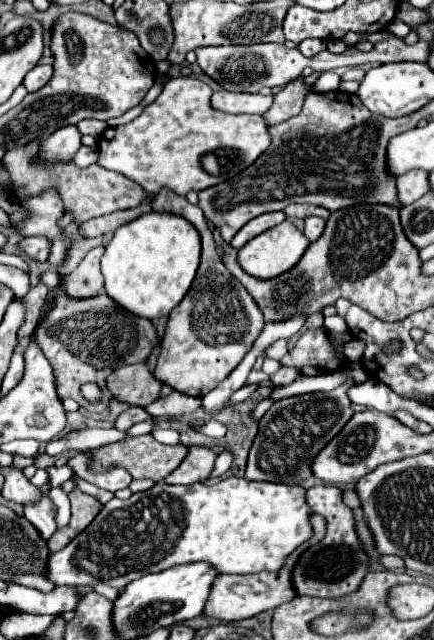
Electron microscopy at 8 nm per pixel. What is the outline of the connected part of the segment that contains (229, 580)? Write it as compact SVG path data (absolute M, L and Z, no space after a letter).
M300 545L292 555L286 557L286 563L282 565L282 569L272 571L272 573L262 571L262 573L252 573L252 575L242 575L242 577L240 575L218 575L216 581L212 583L212 595L208 597L202 615L230 623L230 621L254 617L262 611L276 609L278 605L292 601L296 597L296 591L292 589L290 577L292 577L292 567L298 561L302 551L304 551L304 547Z

